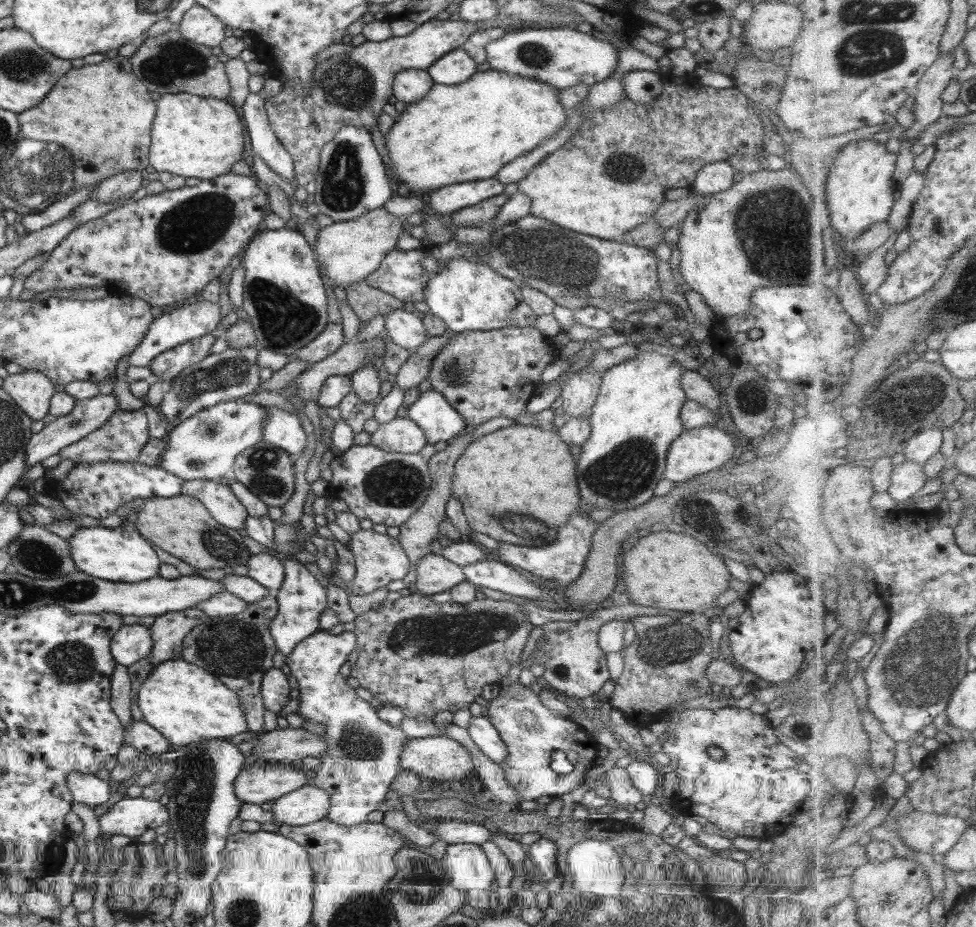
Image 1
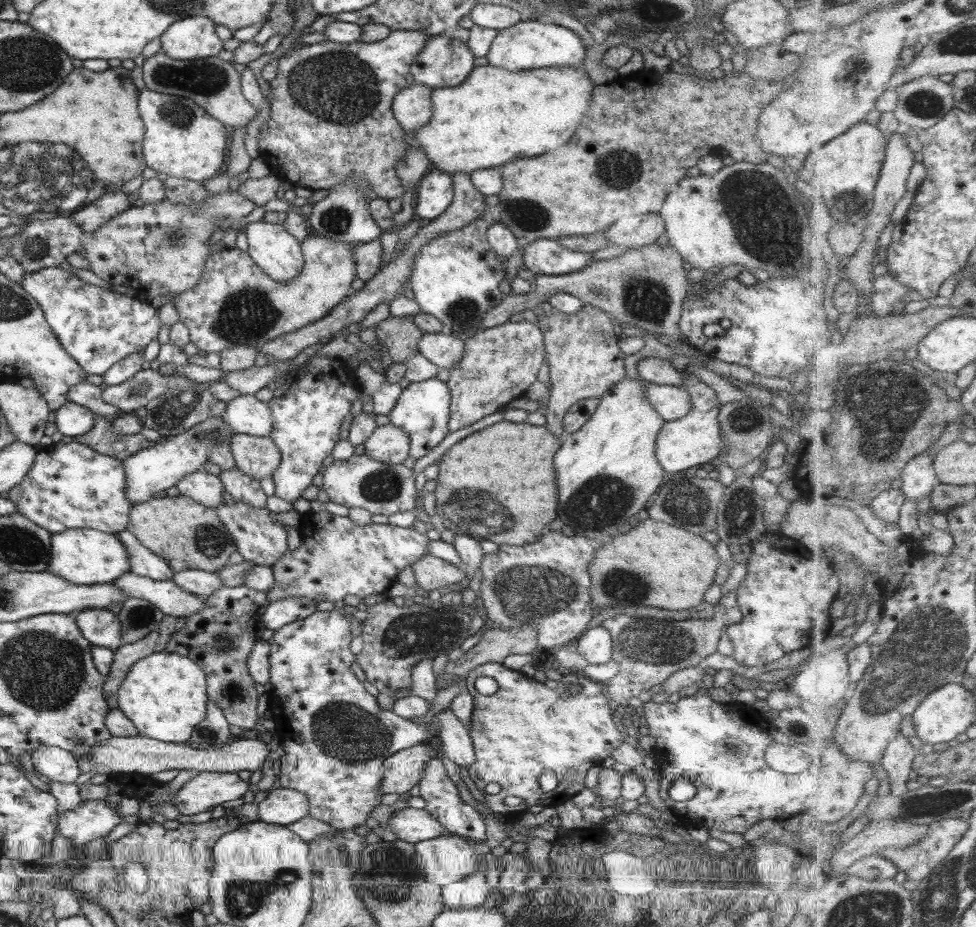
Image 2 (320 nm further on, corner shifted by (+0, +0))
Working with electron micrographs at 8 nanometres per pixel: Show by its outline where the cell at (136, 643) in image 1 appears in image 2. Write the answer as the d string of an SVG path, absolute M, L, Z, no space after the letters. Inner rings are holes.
M87 608L73 614L82 637L91 645L110 648L120 646L120 632L116 616L101 608Z

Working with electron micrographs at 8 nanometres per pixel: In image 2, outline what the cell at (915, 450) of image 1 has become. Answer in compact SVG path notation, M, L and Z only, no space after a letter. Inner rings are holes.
M926 451L912 458L902 472L903 492L906 498L921 500L930 496L939 483L938 474L933 466L935 454Z

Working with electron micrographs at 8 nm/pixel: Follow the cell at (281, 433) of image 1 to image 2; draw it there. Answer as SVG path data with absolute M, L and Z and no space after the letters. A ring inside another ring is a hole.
M253 395L235 396L226 402L225 410L220 416L235 434L249 436L268 436L271 419L266 404Z

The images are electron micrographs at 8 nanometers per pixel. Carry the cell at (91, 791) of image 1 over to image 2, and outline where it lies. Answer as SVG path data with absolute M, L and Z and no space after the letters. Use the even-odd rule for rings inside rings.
M54 746L33 747L30 760L37 773L49 780L60 783L73 783L79 776L79 768L75 758L69 751Z

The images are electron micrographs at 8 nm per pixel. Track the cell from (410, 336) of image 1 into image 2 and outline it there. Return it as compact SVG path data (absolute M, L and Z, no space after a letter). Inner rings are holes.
M423 334L418 342L418 352L439 368L452 368L464 353L462 336L450 334Z

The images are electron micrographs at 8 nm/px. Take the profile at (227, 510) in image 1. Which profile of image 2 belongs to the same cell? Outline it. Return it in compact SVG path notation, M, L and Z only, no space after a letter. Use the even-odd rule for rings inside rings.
M202 469L183 476L175 483L175 488L181 495L207 508L214 509L219 503L222 503L222 482L217 476L206 473Z

